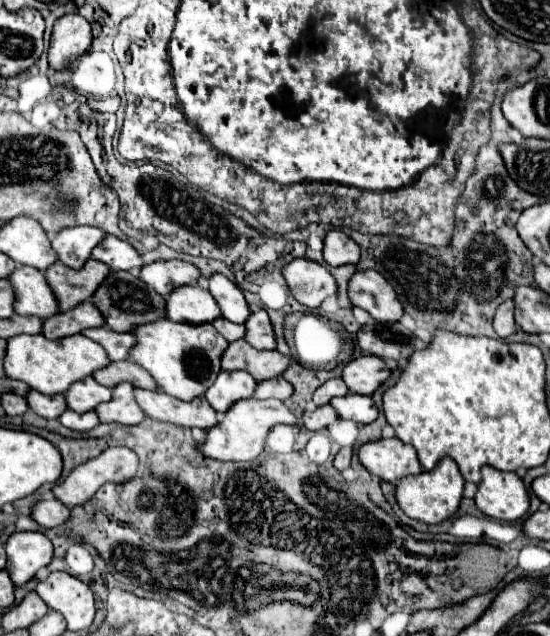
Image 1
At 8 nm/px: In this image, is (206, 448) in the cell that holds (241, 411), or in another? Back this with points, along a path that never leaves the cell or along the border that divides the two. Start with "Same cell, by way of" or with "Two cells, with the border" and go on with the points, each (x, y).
Same cell, by way of (232, 448)

